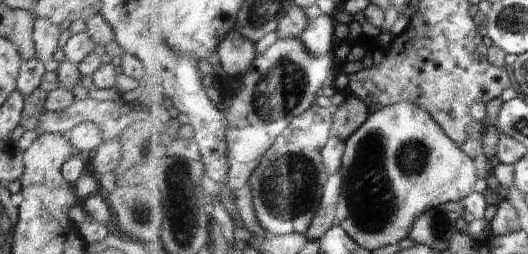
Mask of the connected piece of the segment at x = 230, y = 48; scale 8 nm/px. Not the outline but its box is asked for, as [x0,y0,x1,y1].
[220,32,258,76]

